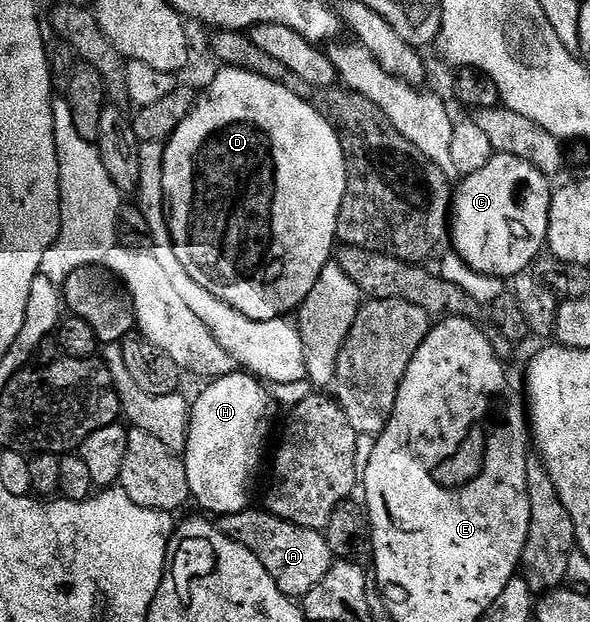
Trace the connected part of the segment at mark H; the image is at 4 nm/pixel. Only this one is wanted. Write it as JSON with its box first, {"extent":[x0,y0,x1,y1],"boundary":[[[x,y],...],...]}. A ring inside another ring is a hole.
{"extent":[181,372,269,516],"boundary":[[[236,372],[223,375],[208,381],[207,386],[199,394],[199,399],[190,403],[190,418],[188,420],[187,446],[181,453],[185,472],[189,476],[189,488],[192,499],[200,502],[206,513],[211,516],[236,514],[252,505],[251,490],[247,481],[259,462],[259,449],[263,446],[263,437],[267,434],[267,404],[269,405],[269,390],[260,379],[248,372]]]}

